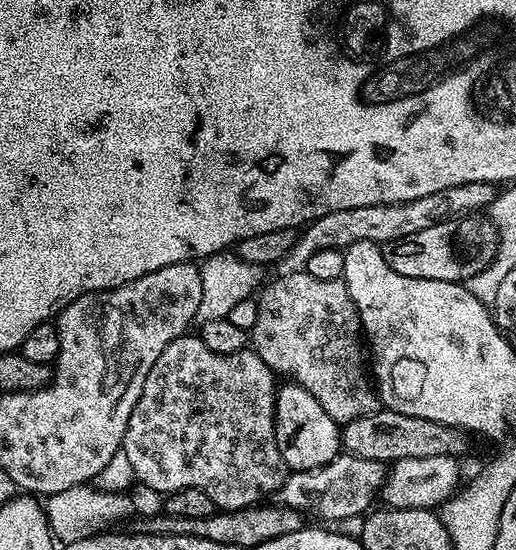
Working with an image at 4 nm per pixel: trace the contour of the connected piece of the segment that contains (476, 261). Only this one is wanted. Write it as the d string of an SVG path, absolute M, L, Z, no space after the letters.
M469 212L459 218L435 222L414 236L402 236L398 240L383 243L384 259L398 276L414 276L422 280L467 283L496 259L498 231L491 217Z

